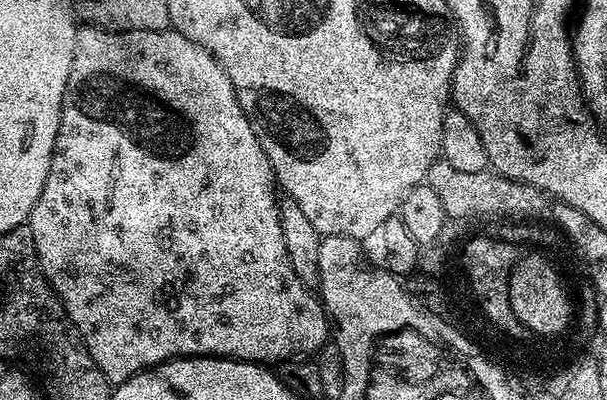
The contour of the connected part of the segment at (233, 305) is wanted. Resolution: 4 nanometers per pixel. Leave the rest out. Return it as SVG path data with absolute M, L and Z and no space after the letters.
M84 25L76 33L73 48L73 64L69 68L69 80L63 93L61 116L57 128L57 140L53 148L53 156L49 164L49 176L45 176L45 188L41 188L41 196L33 208L29 219L35 255L39 257L39 266L47 277L47 283L59 297L59 302L65 308L69 320L77 328L89 356L101 368L108 382L118 384L129 380L134 374L149 370L153 366L160 366L162 362L171 362L174 358L232 358L237 362L257 362L260 364L282 364L292 360L307 360L318 355L319 351L329 342L329 319L327 311L323 309L322 301L308 287L303 285L293 272L289 256L285 252L285 240L281 236L281 220L279 219L279 198L277 197L277 183L275 173L233 92L233 84L229 84L229 76L221 68L219 61L201 44L193 44L183 34L178 34L173 28L165 30L120 30L118 32L102 26Z

